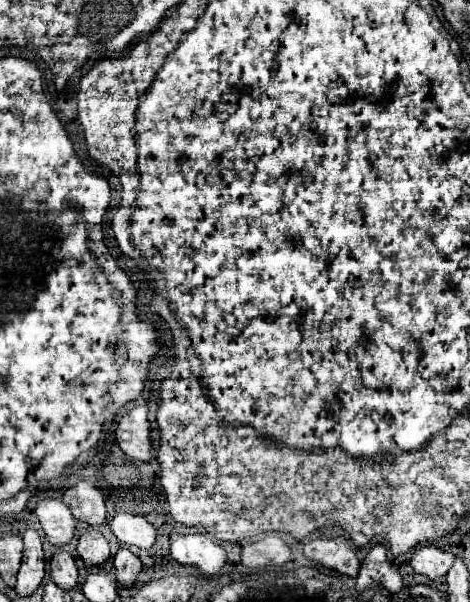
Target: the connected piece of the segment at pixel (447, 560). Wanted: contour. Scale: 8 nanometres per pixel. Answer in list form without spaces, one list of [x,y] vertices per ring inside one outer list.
[[[421,546],[419,550],[413,552],[411,566],[415,574],[427,576],[429,580],[437,580],[449,572],[453,566],[453,554],[449,550],[439,550],[433,546]]]

